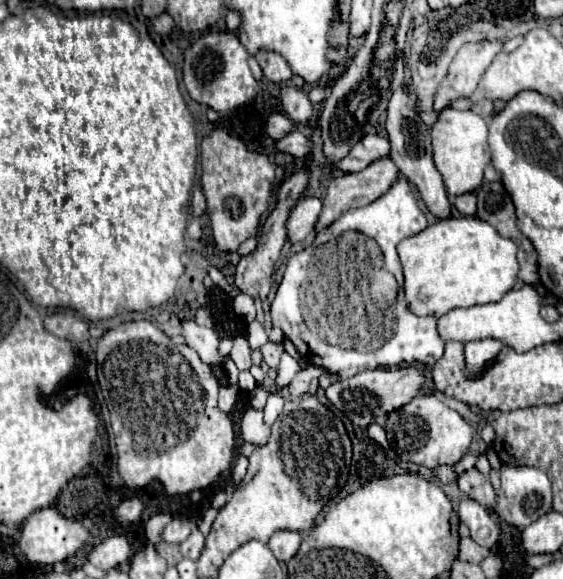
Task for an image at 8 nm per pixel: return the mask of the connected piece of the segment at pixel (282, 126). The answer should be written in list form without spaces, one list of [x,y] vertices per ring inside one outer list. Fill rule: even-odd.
[[[273,112],[273,114],[267,118],[265,130],[267,130],[267,134],[269,134],[273,140],[279,140],[281,136],[287,136],[287,134],[293,130],[293,122],[291,122],[285,114]]]

